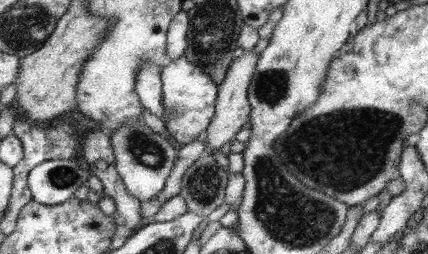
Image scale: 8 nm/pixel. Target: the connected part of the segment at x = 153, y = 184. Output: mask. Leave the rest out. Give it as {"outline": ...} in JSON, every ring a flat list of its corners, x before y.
{"outline":[[128,119,126,124,118,127,110,135,110,142,114,151,115,168,121,176,126,190,139,201,150,200,166,186,166,179,174,170,177,151,167,142,164,135,155,133,145,122]]}

